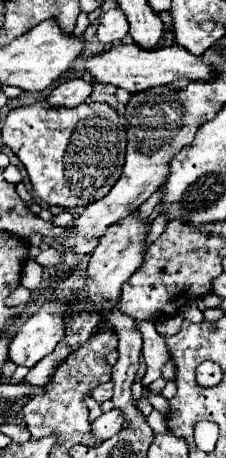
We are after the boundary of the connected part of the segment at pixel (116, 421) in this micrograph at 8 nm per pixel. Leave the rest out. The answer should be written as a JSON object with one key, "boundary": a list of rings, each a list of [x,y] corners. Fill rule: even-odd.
{"boundary":[[[116,409],[100,415],[96,421],[90,423],[90,431],[98,441],[106,441],[114,437],[120,429],[122,429],[122,413]]]}

